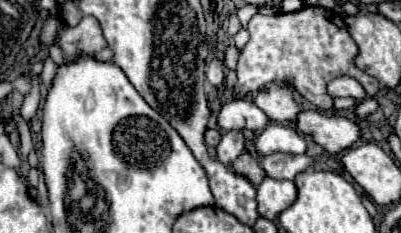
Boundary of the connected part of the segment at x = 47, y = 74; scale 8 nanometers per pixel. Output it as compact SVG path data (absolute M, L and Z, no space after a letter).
M46 58L46 60L44 60L44 64L42 64L40 78L42 78L42 82L50 88L50 84L52 84L52 80L54 80L54 76L56 76L56 64L52 62L52 58Z

